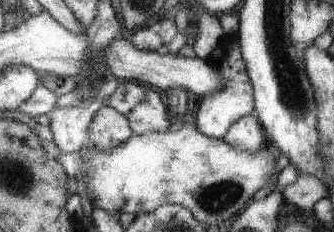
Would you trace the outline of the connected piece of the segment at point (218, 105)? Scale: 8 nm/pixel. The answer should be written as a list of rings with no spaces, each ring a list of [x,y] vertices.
[[[228,34],[222,35],[220,43],[216,45],[215,49],[212,49],[206,63],[222,73],[224,87],[204,95],[197,101],[197,107],[193,113],[194,125],[201,135],[221,139],[236,119],[247,114],[253,114],[253,86],[250,84],[248,75],[246,75],[237,41]]]

